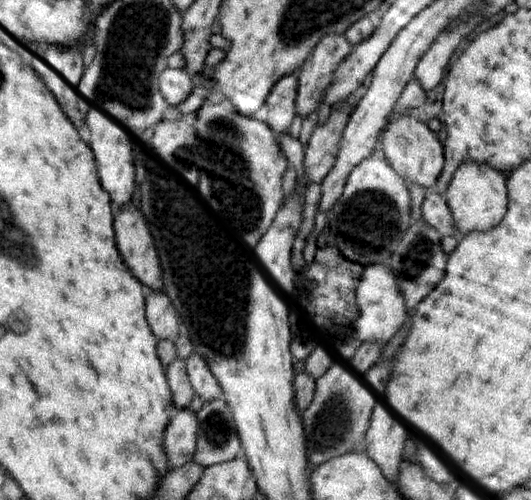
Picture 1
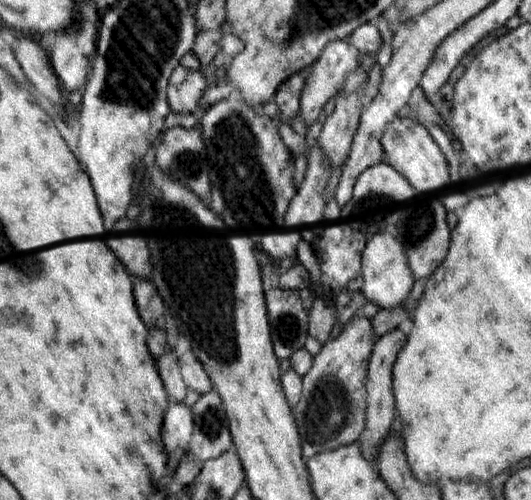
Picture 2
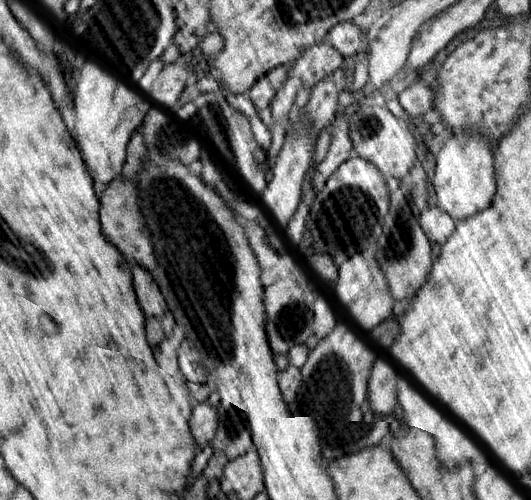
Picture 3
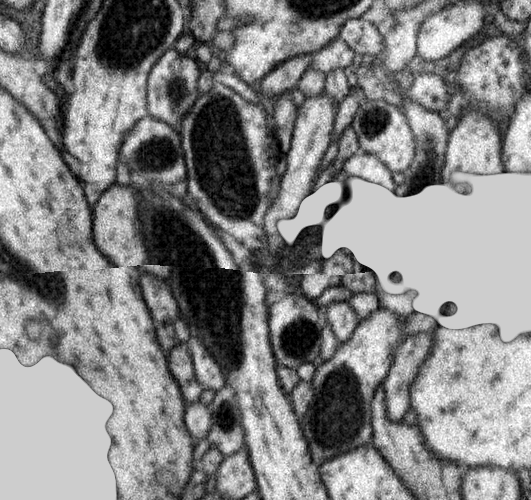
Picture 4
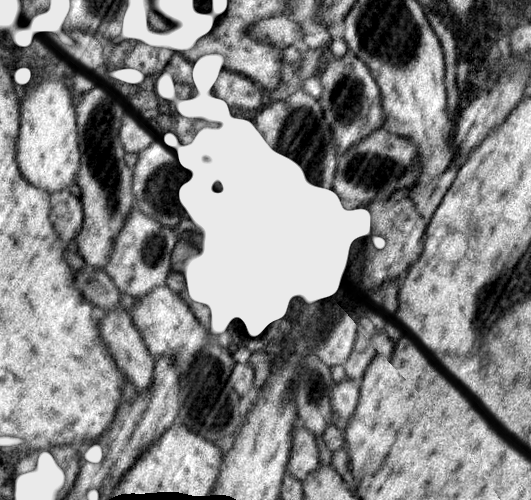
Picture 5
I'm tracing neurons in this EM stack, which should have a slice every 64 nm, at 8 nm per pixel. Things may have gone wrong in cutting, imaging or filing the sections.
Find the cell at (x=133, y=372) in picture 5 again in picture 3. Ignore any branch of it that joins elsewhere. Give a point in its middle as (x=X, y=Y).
(x=382, y=382)

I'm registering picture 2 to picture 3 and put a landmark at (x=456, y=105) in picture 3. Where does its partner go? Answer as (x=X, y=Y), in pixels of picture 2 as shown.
(x=478, y=122)

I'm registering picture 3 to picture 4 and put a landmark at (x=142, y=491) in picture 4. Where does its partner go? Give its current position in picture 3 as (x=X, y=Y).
(x=149, y=490)

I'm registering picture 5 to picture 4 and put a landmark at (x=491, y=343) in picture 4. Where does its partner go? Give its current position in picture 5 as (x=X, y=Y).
(x=49, y=332)

